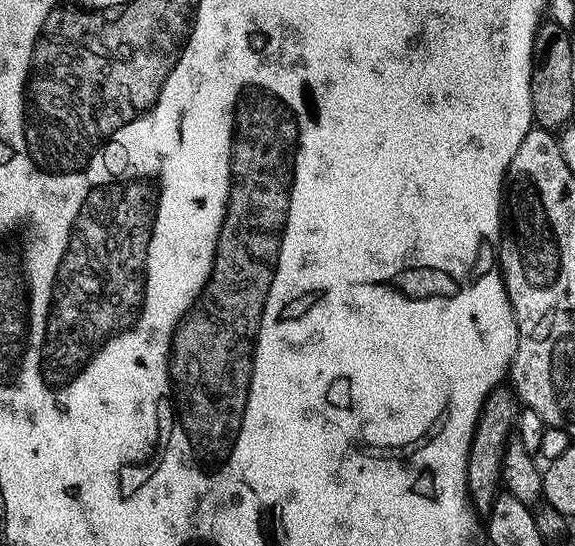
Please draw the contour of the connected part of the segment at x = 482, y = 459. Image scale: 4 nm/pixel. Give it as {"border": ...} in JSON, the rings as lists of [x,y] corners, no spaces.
{"border":[[[500,386],[489,393],[479,411],[479,421],[475,427],[467,463],[467,493],[471,495],[471,507],[474,508],[475,515],[480,518],[486,518],[490,514],[493,502],[501,494],[503,452],[516,431],[520,411],[521,404],[516,393],[507,386]]]}

